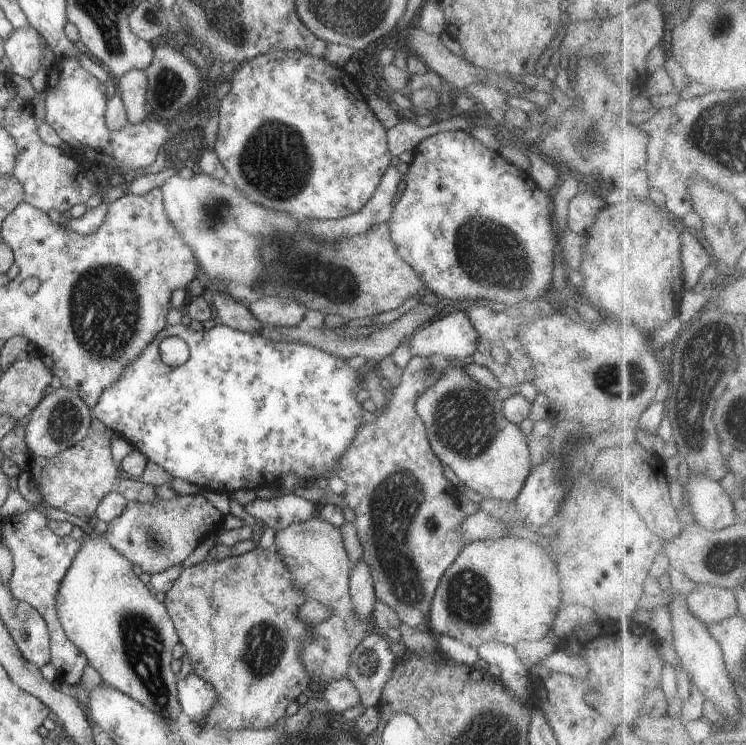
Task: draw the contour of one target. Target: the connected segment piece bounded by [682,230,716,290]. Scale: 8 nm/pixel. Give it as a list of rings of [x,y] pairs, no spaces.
[[[686,230],[686,232],[684,232],[684,248],[682,248],[682,252],[684,252],[684,276],[686,276],[686,289],[696,288],[696,286],[703,281],[702,276],[704,276],[704,270],[706,270],[708,266],[716,265],[712,264],[712,258],[710,258],[708,250],[706,250],[704,244],[698,240],[695,231],[692,232],[692,230]]]

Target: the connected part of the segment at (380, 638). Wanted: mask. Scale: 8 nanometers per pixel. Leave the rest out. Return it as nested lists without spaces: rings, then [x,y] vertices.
[[[371,629],[356,646],[351,656],[348,677],[358,689],[365,707],[378,707],[387,682],[396,668],[391,642],[376,629]]]

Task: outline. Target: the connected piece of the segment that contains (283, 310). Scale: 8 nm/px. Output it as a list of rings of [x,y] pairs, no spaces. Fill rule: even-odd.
[[[265,293],[256,302],[248,305],[250,312],[263,324],[291,327],[305,322],[307,310],[292,298]]]

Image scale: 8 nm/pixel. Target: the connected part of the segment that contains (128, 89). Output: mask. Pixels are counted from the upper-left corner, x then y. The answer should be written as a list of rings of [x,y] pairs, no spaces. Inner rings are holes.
[[[129,70],[119,76],[116,84],[127,112],[128,124],[140,124],[151,115],[147,106],[149,80],[143,70]]]

